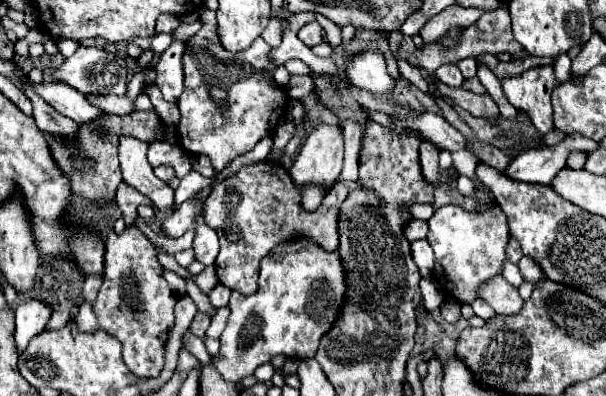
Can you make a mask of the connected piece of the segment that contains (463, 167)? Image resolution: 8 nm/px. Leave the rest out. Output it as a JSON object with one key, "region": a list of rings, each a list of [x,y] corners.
{"region":[[[460,150],[459,152],[452,153],[452,165],[458,170],[459,174],[465,175],[470,178],[474,183],[477,182],[475,169],[478,159],[469,150]]]}

